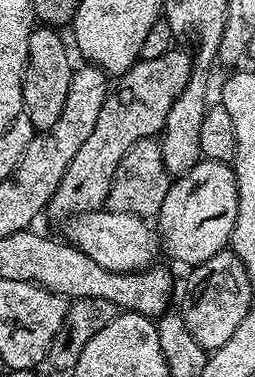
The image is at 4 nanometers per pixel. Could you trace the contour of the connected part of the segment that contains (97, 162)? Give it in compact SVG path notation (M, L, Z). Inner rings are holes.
M175 46L169 48L164 54L160 54L160 58L148 58L147 60L139 58L127 72L121 73L117 77L118 85L115 88L113 85L106 93L106 101L104 106L100 106L100 115L96 118L96 127L92 130L92 134L88 134L84 146L80 146L76 158L68 162L68 170L64 170L64 178L60 178L60 186L56 186L56 194L52 194L50 199L49 215L54 215L59 222L62 222L85 212L99 211L106 204L114 175L124 154L128 154L128 150L132 150L136 142L157 137L161 133L168 118L168 110L172 110L172 102L176 102L176 98L190 81L190 74L193 71L194 61L191 53L185 52L181 46Z

